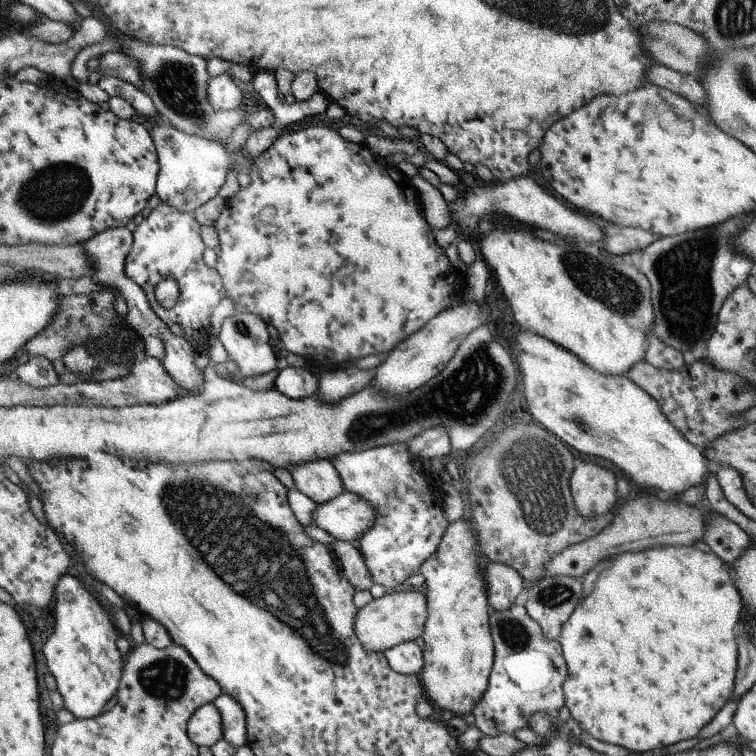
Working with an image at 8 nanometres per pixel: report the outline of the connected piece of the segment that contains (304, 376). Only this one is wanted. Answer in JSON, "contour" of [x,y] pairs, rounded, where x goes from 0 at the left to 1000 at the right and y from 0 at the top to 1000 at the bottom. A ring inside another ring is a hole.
{"contour":[[[377,485],[362,493],[358,516],[384,528],[417,524],[421,499],[399,485]]]}

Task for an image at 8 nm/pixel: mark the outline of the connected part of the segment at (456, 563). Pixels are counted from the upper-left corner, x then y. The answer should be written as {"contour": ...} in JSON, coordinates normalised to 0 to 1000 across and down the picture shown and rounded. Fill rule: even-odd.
{"contour":[[[603,688],[587,701],[575,730],[553,751],[553,757],[561,765],[565,815],[556,841],[560,847],[560,881],[552,894],[560,905],[567,931],[591,942],[597,940],[597,944],[604,948],[623,944],[627,931],[634,929],[646,903],[653,864],[646,827],[644,800],[647,799],[628,726],[632,728],[632,712],[623,706],[620,696],[610,688]]]}

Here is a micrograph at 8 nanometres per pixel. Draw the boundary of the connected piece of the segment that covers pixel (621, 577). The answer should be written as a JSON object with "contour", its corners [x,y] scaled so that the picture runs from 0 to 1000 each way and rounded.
{"contour":[[[864,724],[840,731],[821,731],[813,737],[794,741],[769,765],[769,791],[755,808],[753,817],[742,827],[742,865],[749,881],[749,896],[743,905],[746,935],[766,963],[771,963],[779,974],[815,984],[833,995],[866,993],[877,987],[888,987],[898,979],[917,976],[963,929],[972,897],[974,852],[971,836],[980,820],[981,794],[971,774],[970,761],[963,759],[962,746],[944,731],[935,733],[921,724]]]}

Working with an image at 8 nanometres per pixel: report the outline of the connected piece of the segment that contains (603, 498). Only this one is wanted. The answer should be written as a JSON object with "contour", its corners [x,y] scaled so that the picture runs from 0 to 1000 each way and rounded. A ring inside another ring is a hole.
{"contour":[[[761,610],[751,644],[763,680],[775,687],[798,683],[817,661],[811,624],[782,611]]]}

